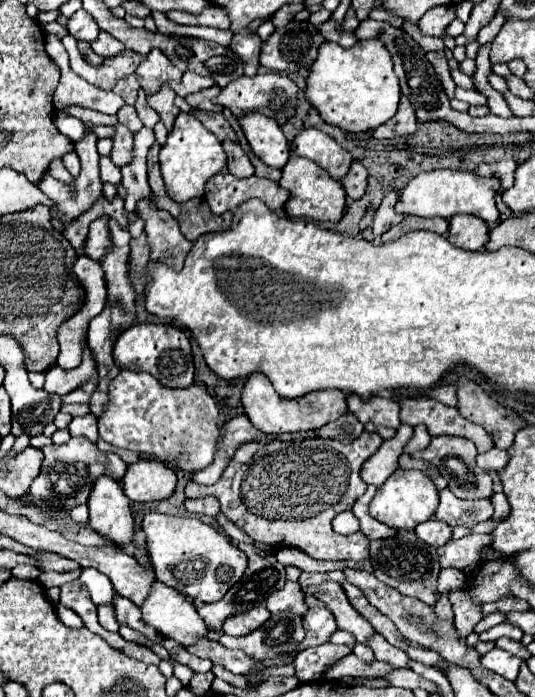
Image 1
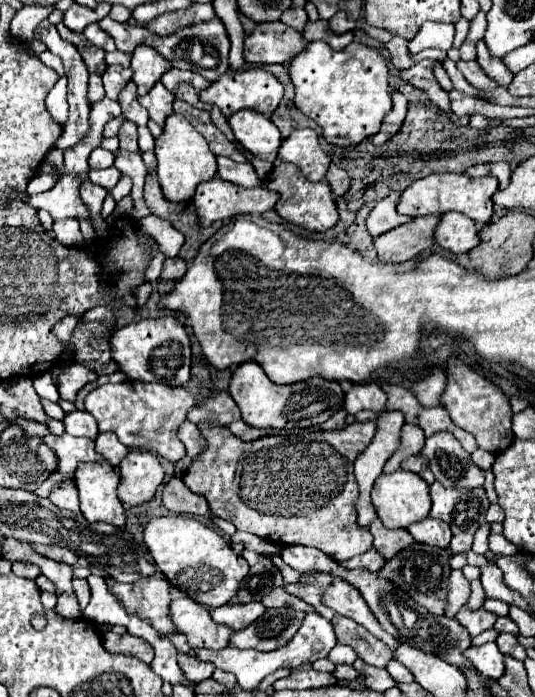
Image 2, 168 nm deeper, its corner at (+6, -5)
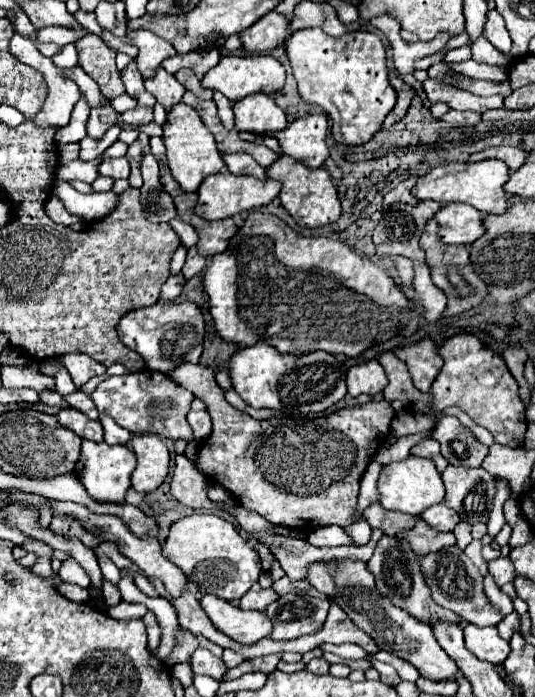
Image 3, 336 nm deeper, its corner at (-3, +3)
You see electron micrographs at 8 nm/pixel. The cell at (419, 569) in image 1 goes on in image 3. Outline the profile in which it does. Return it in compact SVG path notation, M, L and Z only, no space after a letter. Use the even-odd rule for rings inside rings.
M449 547L449 549L443 549L439 553L429 553L425 557L419 557L421 561L421 567L423 567L423 573L425 573L425 579L429 581L429 587L431 587L431 593L433 593L433 599L453 611L455 615L463 617L465 621L469 623L475 623L475 625L497 625L503 615L501 611L487 599L485 591L483 591L483 577L479 573L479 569L471 563L471 559L459 549L459 547Z

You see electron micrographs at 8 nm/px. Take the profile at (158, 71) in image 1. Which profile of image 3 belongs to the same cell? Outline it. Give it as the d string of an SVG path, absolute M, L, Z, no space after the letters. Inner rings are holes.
M137 29L137 31L127 31L127 39L131 45L135 45L139 49L137 53L137 67L139 67L139 73L147 79L147 77L153 77L155 69L161 65L163 59L167 57L173 57L177 51L173 49L171 43L167 43L165 39L157 37L155 33L151 31L145 31L145 29Z

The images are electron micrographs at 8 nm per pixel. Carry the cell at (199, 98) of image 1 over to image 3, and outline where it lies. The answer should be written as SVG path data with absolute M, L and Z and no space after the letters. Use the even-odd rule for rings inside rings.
M181 69L181 71L175 73L175 77L177 77L177 81L181 85L185 85L189 91L193 91L199 99L211 99L213 97L213 91L203 89L201 83L199 83L199 79L197 79L197 75L191 69Z

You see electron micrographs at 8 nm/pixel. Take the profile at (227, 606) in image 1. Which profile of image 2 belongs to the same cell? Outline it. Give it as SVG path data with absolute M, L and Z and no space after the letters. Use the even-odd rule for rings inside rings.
M246 549L242 551L242 557L248 561L250 571L242 579L240 591L230 603L244 605L244 603L252 603L252 601L262 601L262 597L268 595L272 589L284 585L280 569L270 559L266 559L258 553L246 551Z

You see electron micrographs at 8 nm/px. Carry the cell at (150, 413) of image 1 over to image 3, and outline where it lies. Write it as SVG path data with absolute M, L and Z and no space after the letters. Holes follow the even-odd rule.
M145 369L139 373L109 377L103 383L99 383L91 397L101 413L111 415L117 425L131 433L155 433L173 441L193 441L193 433L187 423L187 413L195 395L185 387L177 385L175 381L169 381L167 375Z

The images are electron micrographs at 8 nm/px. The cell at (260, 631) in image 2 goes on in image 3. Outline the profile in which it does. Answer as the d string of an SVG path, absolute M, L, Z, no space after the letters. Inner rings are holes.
M297 593L279 597L267 607L267 615L273 621L271 639L297 639L301 635L319 633L327 619L329 605L329 599L315 599Z

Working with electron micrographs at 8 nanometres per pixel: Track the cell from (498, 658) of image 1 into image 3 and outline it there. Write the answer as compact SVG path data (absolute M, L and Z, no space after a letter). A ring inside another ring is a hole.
M473 623L465 625L465 645L481 661L499 665L509 655L509 643L499 637L497 627L477 627Z

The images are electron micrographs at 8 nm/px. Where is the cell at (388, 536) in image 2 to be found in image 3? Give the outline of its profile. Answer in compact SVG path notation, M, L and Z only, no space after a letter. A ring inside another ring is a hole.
M417 519L415 529L409 529L407 533L399 533L397 537L409 541L409 545L413 545L413 551L421 553L421 555L429 555L429 553L455 545L455 535L451 531L447 531L447 533L437 531L437 529L429 527L423 519Z

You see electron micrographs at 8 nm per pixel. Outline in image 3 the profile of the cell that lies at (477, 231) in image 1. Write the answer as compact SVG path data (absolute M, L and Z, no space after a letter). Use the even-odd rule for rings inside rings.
M449 203L437 215L439 241L447 245L471 245L483 235L481 213L467 203Z

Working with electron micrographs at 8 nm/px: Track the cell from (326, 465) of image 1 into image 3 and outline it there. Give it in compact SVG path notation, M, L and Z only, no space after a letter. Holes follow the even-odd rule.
M181 363L173 371L169 371L167 377L179 383L181 387L193 391L195 397L207 403L209 415L213 419L213 433L199 447L197 467L211 481L225 487L245 509L257 511L273 525L289 525L299 531L305 531L305 523L307 527L345 527L353 523L361 475L365 473L371 457L377 453L379 441L383 445L391 431L391 419L395 417L395 411L389 401L371 401L365 405L345 407L331 415L321 415L305 421L297 421L291 417L271 417L265 421L257 421L225 401L225 393L217 385L211 367L203 367L199 363Z

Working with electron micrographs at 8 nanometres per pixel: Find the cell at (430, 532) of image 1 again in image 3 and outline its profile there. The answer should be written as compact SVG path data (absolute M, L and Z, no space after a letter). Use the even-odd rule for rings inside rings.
M437 503L429 509L425 509L421 513L421 519L425 519L433 529L439 529L439 531L453 531L453 527L459 523L457 511L443 503Z

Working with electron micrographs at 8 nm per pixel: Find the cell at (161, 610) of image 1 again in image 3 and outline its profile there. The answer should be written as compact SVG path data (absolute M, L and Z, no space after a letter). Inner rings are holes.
M205 595L201 599L201 607L209 619L217 623L217 629L241 645L257 643L273 631L273 623L265 611L245 611L225 599L219 599L217 595Z

